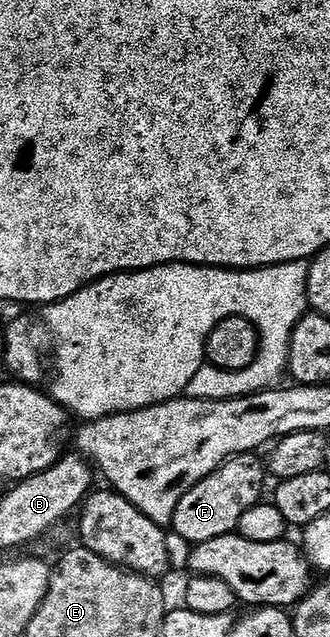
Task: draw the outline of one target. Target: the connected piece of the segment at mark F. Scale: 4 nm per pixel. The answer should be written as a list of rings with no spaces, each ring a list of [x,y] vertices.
[[[254,454],[231,458],[208,474],[208,478],[192,486],[192,490],[188,490],[188,494],[184,494],[176,506],[172,531],[180,539],[187,540],[190,546],[237,533],[240,518],[263,499],[262,487],[268,481],[268,472],[258,458]]]

